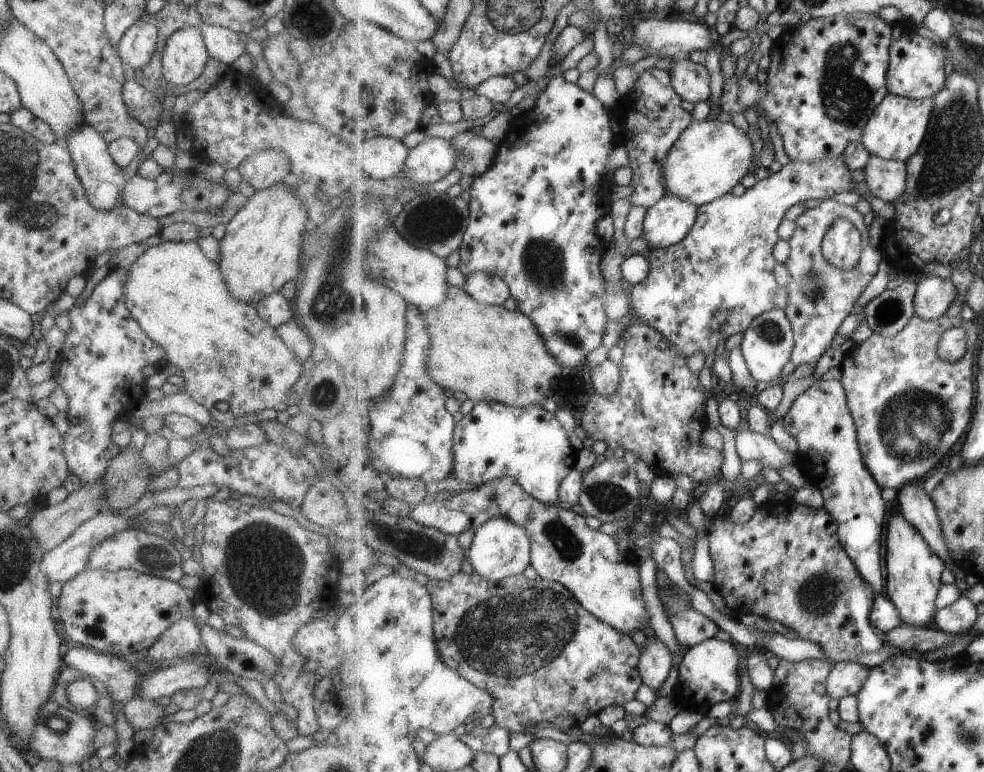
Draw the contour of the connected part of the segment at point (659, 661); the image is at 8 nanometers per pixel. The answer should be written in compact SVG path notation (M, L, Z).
M658 635L648 638L644 645L640 668L645 684L651 687L656 694L660 692L674 668L674 656L670 648L658 638Z

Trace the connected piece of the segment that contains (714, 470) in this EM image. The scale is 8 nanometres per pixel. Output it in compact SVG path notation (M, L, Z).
M648 323L626 328L620 345L623 350L619 362L623 374L622 386L612 396L604 396L600 392L594 393L582 419L586 433L595 440L609 444L613 450L624 448L628 452L635 453L639 460L645 461L655 470L657 476L687 474L696 485L702 482L710 484L716 480L725 481L723 475L725 452L704 444L704 432L710 425L707 411L708 398L713 396L713 392L706 390L700 376L690 368L688 356L678 346L674 346L674 342L665 334Z

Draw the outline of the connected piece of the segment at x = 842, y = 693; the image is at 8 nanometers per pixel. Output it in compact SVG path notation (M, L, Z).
M853 661L835 663L833 672L828 680L828 692L834 699L858 695L865 686L871 668Z

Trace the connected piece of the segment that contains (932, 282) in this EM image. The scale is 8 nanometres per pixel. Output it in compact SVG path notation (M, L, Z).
M924 276L918 284L915 308L917 315L927 320L934 321L945 317L961 294L956 283L938 276Z

